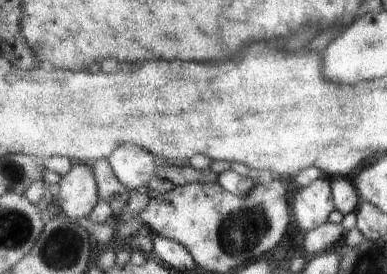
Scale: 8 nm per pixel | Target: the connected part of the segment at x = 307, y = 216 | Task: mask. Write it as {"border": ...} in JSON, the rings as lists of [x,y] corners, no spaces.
{"border":[[[327,176],[302,187],[293,194],[292,199],[294,221],[303,232],[327,223],[330,215],[337,209],[333,193],[333,179]]]}

